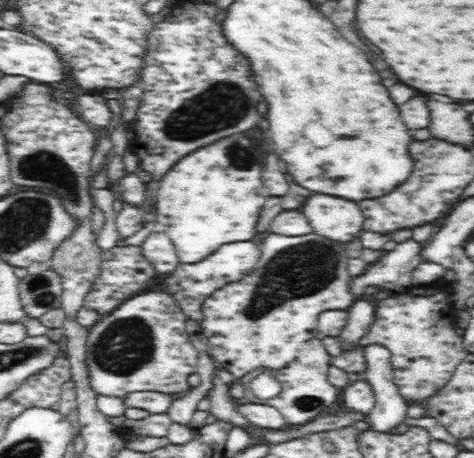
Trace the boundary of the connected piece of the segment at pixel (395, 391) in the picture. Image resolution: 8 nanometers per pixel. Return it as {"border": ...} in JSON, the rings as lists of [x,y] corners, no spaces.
{"border":[[[370,344],[364,347],[363,353],[366,358],[366,366],[368,366],[364,379],[372,386],[375,395],[375,404],[368,414],[367,422],[370,423],[372,431],[391,434],[398,425],[404,423],[408,407],[405,403],[405,398],[399,394],[399,389],[393,380],[390,350],[384,345]]]}

